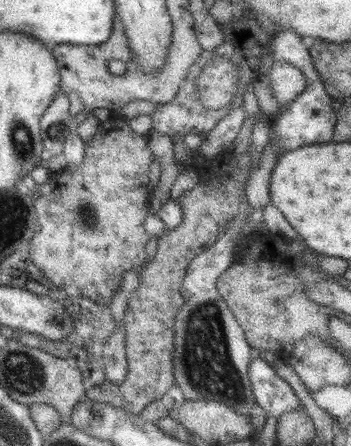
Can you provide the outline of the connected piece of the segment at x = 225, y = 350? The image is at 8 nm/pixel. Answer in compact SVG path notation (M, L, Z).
M237 217L228 222L227 228L219 234L214 244L193 256L189 260L189 264L184 268L181 286L185 294L185 301L174 320L172 372L174 385L181 388L184 400L206 399L218 401L224 404L224 406L231 407L238 413L249 415L250 409L257 406L257 402L252 394L248 374L252 348L246 342L241 326L236 322L236 319L222 300L222 296L217 293L215 287L215 280L218 278L218 275L223 273L232 263L234 241L238 238L238 234L242 232L240 224L242 224L242 221Z

